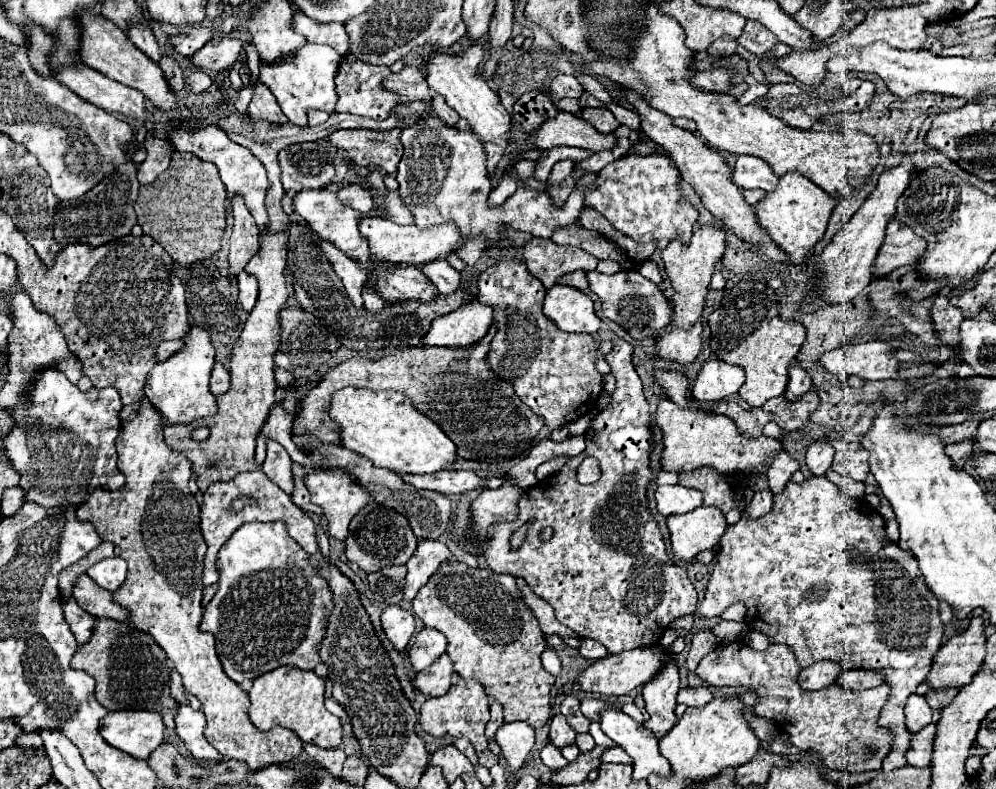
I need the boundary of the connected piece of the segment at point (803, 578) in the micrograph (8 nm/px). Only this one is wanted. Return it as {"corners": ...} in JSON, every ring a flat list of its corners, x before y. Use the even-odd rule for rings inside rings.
{"corners":[[812,476,808,480,804,480,802,484,788,484,786,490,782,494,776,494,774,496,774,506,772,510,764,516,764,518,758,518,758,520,752,520,748,516,742,516,738,524,734,526,728,526,726,534,722,536,720,540,720,552,718,552,718,564,714,566,712,574,710,574,710,582,708,582,708,588,706,588,706,596,704,600,700,602,700,614,702,618,706,616,720,616,732,602,738,602,742,600,748,608,746,612,746,622,758,630,758,632,764,632,770,642,780,642,780,644,788,644,794,654,796,654,796,660,802,668,822,660,822,658,830,658,830,660,838,660,844,664,846,670,856,670,856,668,872,668,872,670,878,670,878,672,886,672,886,684,890,684,892,692,880,712,880,720,878,724,880,726,886,726,894,732,894,744,892,744,892,750,890,754,886,756,884,760,884,766,882,770,884,772,894,772,898,768,904,768,908,766,906,762,906,752,910,748,910,734,906,732,906,724,904,724,904,704,906,704,906,698,916,692,916,686,928,676,930,668,932,668,932,658,934,654,938,652,940,644,942,644,942,636,944,636,944,624,940,620,940,614,938,614,938,598,930,592,930,588,926,588,926,582,922,580,922,572,918,572,918,560,914,560,914,556,910,556,910,552,898,548,898,544,890,542,886,538,886,532,884,532,884,518,878,514,878,510,874,510,872,506,868,506,868,502,864,500,856,500,856,498,848,498,836,484,832,484,828,478,824,476]]}

